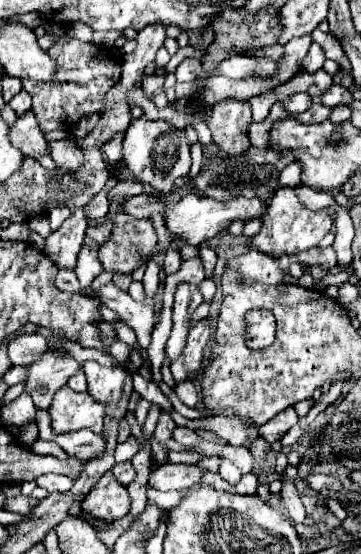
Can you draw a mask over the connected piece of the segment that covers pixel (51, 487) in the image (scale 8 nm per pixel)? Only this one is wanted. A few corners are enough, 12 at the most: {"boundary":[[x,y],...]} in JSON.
{"boundary":[[40,475],[36,479],[46,491],[66,493],[74,481],[66,475]]}

